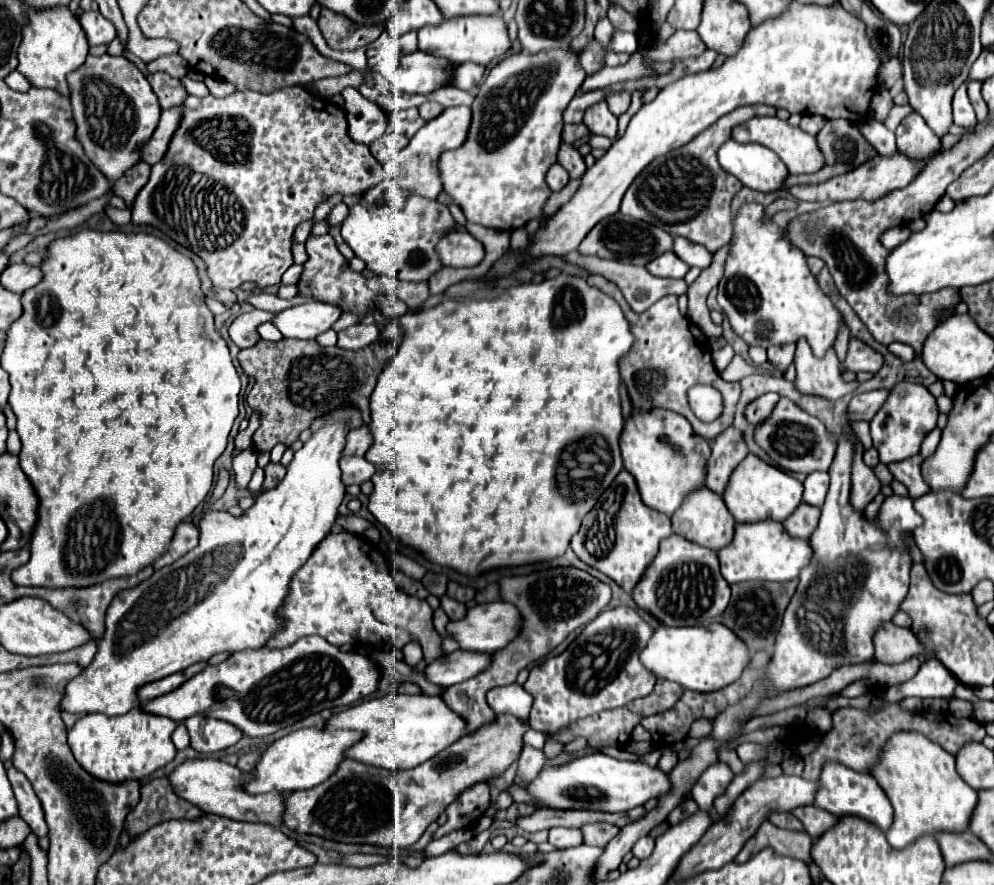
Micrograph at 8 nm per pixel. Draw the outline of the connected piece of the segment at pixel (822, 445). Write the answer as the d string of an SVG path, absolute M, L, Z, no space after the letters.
M780 397L778 405L760 425L754 427L754 441L774 459L774 463L784 471L794 473L812 473L812 471L828 471L832 465L836 445L826 437L826 427L806 411L802 411L796 403L786 397Z

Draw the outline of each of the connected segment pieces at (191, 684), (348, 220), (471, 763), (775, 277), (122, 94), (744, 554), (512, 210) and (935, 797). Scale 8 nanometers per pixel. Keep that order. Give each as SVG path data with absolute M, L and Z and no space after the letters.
M310 635L286 649L246 649L230 655L220 665L208 665L178 689L144 705L148 713L172 717L176 723L192 715L206 715L236 725L248 737L266 737L322 709L350 705L378 687L376 665L358 653L344 653Z
M370 189L360 203L348 207L348 215L340 225L342 239L362 259L370 271L378 275L398 277L400 281L426 281L432 273L442 269L434 253L436 241L454 227L454 219L446 205L426 201L424 197L410 197L410 193L388 193L384 189Z
M498 715L494 725L488 725L486 729L478 729L478 733L458 739L448 749L440 751L438 755L434 755L430 761L424 761L422 765L418 765L414 769L398 771L398 773L344 759L338 765L338 769L324 783L316 785L314 789L290 793L284 799L282 821L292 831L312 833L312 835L320 835L320 837L334 839L334 841L374 843L374 845L384 845L390 849L410 847L422 837L426 827L438 819L438 815L446 809L446 805L450 805L450 801L458 793L462 793L464 789L468 789L470 785L474 785L478 781L494 779L520 755L522 745L524 745L522 735L526 729L528 729L528 723L518 721L516 717L510 717L510 715Z
M756 201L740 205L740 209L732 217L732 223L734 233L730 241L730 253L724 265L724 277L718 285L718 305L728 315L734 333L740 335L748 345L762 345L764 349L772 343L796 343L800 337L806 337L810 347L814 349L814 355L822 357L822 353L826 353L826 349L834 345L842 315L818 287L816 277L808 269L806 255L788 241L786 229L766 217L764 207Z
M88 53L84 65L74 69L66 81L76 123L76 139L98 171L114 183L134 161L140 161L140 155L136 153L140 151L142 141L154 131L162 111L158 97L138 67L124 55L114 57L104 53L96 57Z
M762 521L754 525L736 525L734 541L718 551L722 577L734 585L742 581L776 581L786 583L800 577L800 571L812 559L812 547L808 541L790 537L776 521Z
M554 49L554 53L514 53L496 63L486 81L480 85L472 103L472 123L464 145L444 151L438 159L442 191L462 209L468 223L490 229L520 229L532 219L544 217L544 205L552 193L546 183L546 171L556 161L560 133L564 127L562 113L578 93L586 73L578 69L578 53L572 49Z
M894 733L886 745L882 765L872 773L894 807L894 825L886 833L894 849L906 849L916 839L936 833L964 833L970 825L972 813L978 803L978 793L962 781L956 771L954 755L934 745L922 733Z

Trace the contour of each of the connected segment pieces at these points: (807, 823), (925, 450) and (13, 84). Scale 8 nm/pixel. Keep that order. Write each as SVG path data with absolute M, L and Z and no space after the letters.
M804 805L792 811L804 825L804 831L812 837L818 839L822 833L826 833L828 829L832 829L838 823L838 817L834 817L832 813L826 813L824 809L818 809L816 805Z
M936 427L936 429L932 429L926 437L924 437L924 441L922 441L922 447L920 447L920 455L922 457L930 457L934 451L936 451L936 447L938 447L938 443L940 443L940 429Z
M14 71L12 75L6 75L4 81L6 81L6 85L8 85L10 89L14 89L14 91L26 91L26 89L30 89L30 81L26 81L26 77L20 75L18 71Z

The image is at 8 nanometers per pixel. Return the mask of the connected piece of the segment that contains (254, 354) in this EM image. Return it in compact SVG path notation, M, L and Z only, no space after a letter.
M280 339L264 341L242 349L238 353L240 367L246 375L256 379L256 385L248 393L248 403L252 409L262 413L260 429L254 433L254 449L264 453L272 451L274 445L282 443L290 447L298 435L312 425L316 417L330 415L338 407L356 407L362 413L364 423L370 421L368 401L376 387L376 379L394 355L394 345L384 341L374 341L358 351L334 347L320 347L316 341L300 339Z

